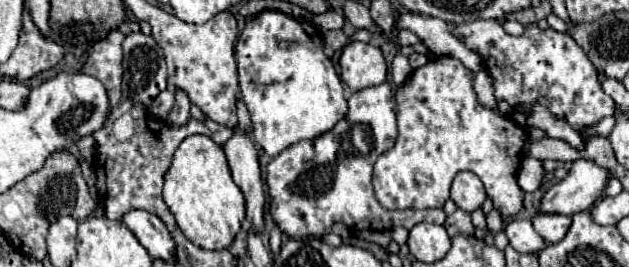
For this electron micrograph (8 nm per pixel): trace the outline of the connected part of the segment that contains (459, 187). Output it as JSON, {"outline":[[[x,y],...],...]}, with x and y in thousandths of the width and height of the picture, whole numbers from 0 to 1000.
{"outline":[[[728,644],[725,667],[719,674],[715,742],[722,749],[722,764],[728,779],[750,794],[750,787],[763,779],[766,757],[773,749],[773,712],[769,712],[766,674],[760,659],[754,659],[750,644]]]}

